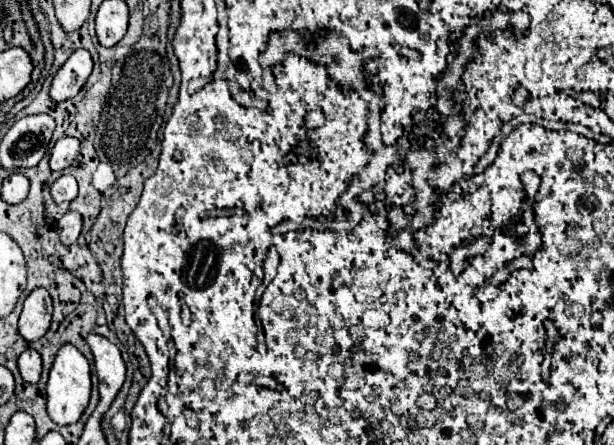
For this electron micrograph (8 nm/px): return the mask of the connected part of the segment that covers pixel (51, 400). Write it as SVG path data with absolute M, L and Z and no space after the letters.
M72 344L62 346L52 364L46 398L48 398L48 414L52 422L56 422L58 426L68 426L78 422L90 402L90 364Z

